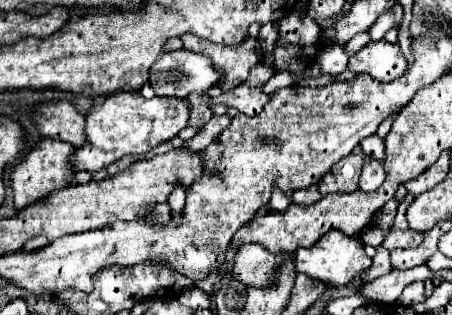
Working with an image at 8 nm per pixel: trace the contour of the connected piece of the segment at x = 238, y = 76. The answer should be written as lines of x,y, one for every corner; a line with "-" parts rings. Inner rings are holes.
182,35
184,49
194,53
204,53
212,59
212,63
224,73
224,81
218,85
222,91
236,87
238,83
246,81
252,67
256,67
264,54
259,43
255,47
240,45
216,45
212,41
204,41
196,35

